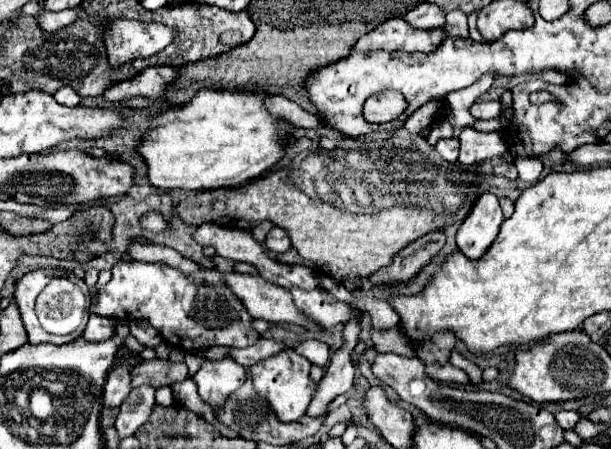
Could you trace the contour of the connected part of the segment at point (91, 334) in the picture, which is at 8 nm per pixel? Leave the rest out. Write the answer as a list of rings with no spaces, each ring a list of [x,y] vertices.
[[[91,315],[83,337],[87,341],[105,341],[105,339],[109,339],[113,335],[113,327],[115,327],[113,319],[101,317],[101,315]]]

